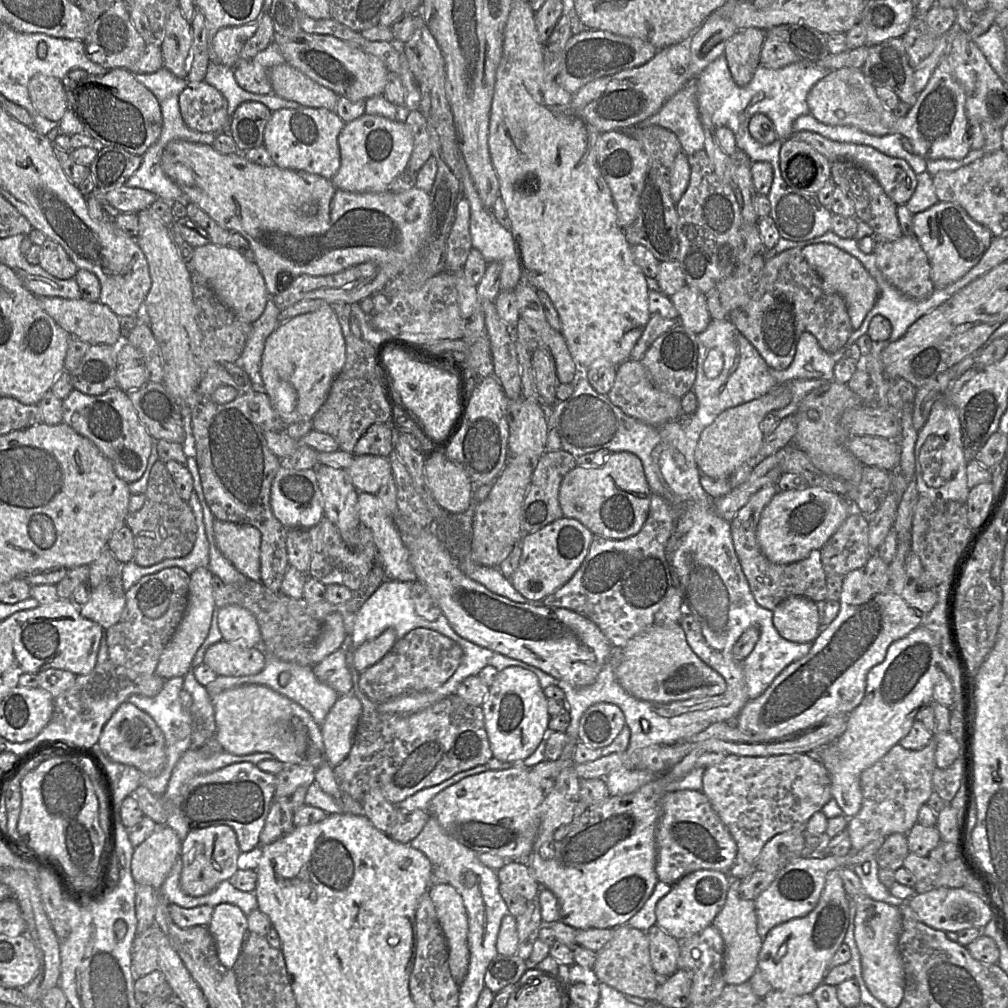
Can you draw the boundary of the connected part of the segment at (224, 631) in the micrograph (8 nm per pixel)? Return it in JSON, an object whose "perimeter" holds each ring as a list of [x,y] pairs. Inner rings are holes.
{"perimeter":[[[239,605],[219,608],[217,622],[223,640],[248,648],[259,648],[261,631],[255,616],[247,609]]]}

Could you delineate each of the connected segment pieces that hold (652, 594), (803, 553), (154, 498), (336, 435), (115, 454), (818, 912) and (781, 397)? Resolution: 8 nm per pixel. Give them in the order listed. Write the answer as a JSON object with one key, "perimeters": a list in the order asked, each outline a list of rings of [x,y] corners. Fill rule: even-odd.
{"perimeters":[[[[651,494],[648,516],[641,529],[635,535],[619,540],[593,535],[589,550],[573,576],[544,597],[542,604],[567,608],[585,616],[598,626],[614,649],[623,648],[631,638],[655,625],[655,614],[670,596],[670,588],[674,587],[665,558],[665,546],[677,521],[678,509],[661,496]]],[[[817,486],[802,490],[776,493],[763,509],[757,526],[757,541],[764,556],[776,564],[791,564],[806,558],[813,550],[820,550],[840,525],[852,513],[852,505],[839,494]]],[[[158,460],[152,467],[143,506],[129,513],[126,525],[134,536],[133,562],[149,567],[165,559],[183,558],[188,555],[197,539],[197,525],[192,508],[178,494],[165,463]]],[[[337,303],[332,305],[332,309],[335,311],[338,317],[345,338],[346,363],[342,371],[333,381],[328,398],[320,410],[313,417],[312,423],[314,430],[331,435],[337,441],[339,450],[353,453],[358,440],[371,425],[375,423],[388,423],[389,406],[384,398],[375,367],[375,348],[362,338],[355,337],[351,332],[351,305],[346,303]]],[[[115,388],[98,396],[73,389],[62,401],[62,423],[89,439],[110,461],[116,475],[126,483],[139,480],[144,474],[155,440],[140,422],[128,393]]],[[[831,870],[826,875],[825,886],[816,907],[808,915],[777,925],[767,933],[762,940],[757,970],[765,976],[773,990],[798,996],[812,994],[823,983],[830,960],[844,942],[849,924],[848,919],[849,897],[845,892],[842,879],[837,872]]],[[[777,387],[770,389],[764,396],[727,409],[719,414],[701,434],[695,450],[695,461],[700,470],[700,474],[706,475],[713,479],[728,479],[730,475],[742,464],[751,462],[762,445],[765,435],[761,431],[761,422],[767,414],[773,413],[786,407],[791,401],[791,393],[786,387]]]]}

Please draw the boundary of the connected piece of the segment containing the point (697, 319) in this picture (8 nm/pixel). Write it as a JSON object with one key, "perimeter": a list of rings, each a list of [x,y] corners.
{"perimeter":[[[685,285],[669,298],[678,312],[678,320],[683,327],[696,335],[707,328],[711,318],[705,294]]]}

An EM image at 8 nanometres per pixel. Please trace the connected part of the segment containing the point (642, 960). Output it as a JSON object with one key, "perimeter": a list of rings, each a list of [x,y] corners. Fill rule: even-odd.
{"perimeter":[[[624,924],[614,928],[612,938],[597,952],[593,971],[600,983],[605,983],[624,995],[654,1000],[658,987],[649,951],[647,933]]]}

